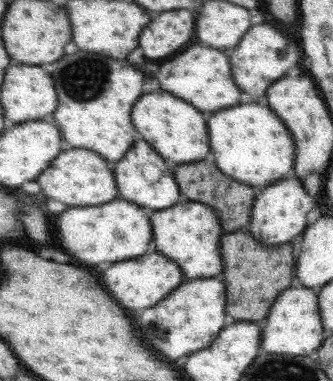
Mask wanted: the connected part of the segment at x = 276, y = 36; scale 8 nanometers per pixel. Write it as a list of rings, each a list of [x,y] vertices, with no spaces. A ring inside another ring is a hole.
[[[259,24],[253,26],[240,40],[241,48],[227,50],[228,56],[233,56],[233,72],[237,72],[235,78],[241,92],[247,92],[251,96],[263,96],[268,88],[281,80],[287,74],[289,68],[297,66],[301,58],[301,50],[297,42],[293,42],[283,30],[279,30],[275,24]]]

